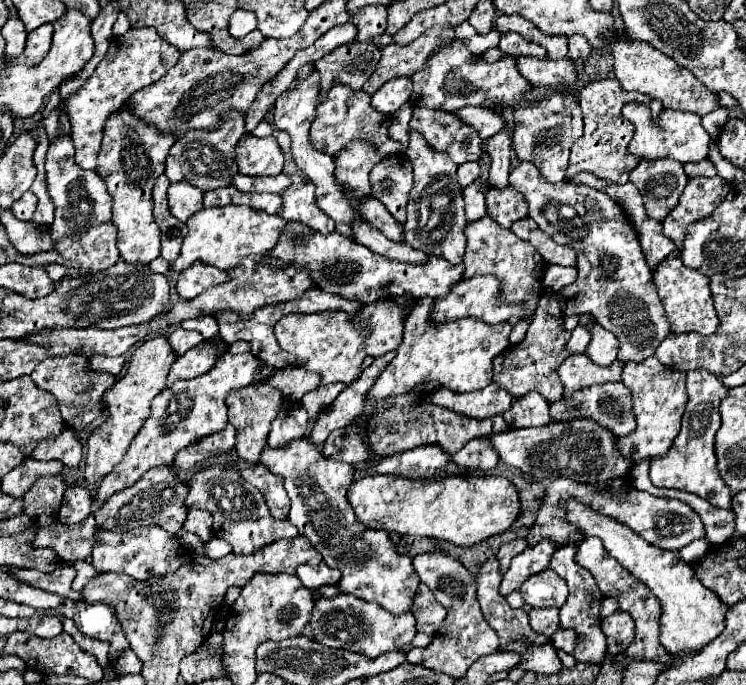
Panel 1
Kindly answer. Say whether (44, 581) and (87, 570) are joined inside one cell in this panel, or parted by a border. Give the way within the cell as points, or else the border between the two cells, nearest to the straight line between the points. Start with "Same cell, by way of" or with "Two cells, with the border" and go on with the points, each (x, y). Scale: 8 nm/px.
Two cells, with the border (67, 564), (71, 565), (76, 570), (76, 576), (73, 580), (72, 589), (74, 589), (74, 591), (80, 591)

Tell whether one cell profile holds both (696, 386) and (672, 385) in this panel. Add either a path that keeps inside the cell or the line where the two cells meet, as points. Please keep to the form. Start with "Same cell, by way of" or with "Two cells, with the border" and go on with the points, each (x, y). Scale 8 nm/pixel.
Two cells, with the border (650, 459), (662, 457), (663, 454), (668, 453), (674, 439), (680, 432), (682, 417), (688, 402), (686, 391), (687, 372)

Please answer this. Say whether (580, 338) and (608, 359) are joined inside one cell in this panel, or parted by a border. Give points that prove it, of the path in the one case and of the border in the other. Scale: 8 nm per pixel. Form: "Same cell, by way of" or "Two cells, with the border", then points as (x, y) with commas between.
Two cells, with the border (579, 324), (581, 326), (585, 326), (585, 328), (589, 330), (591, 335), (590, 344), (586, 347), (585, 352)

